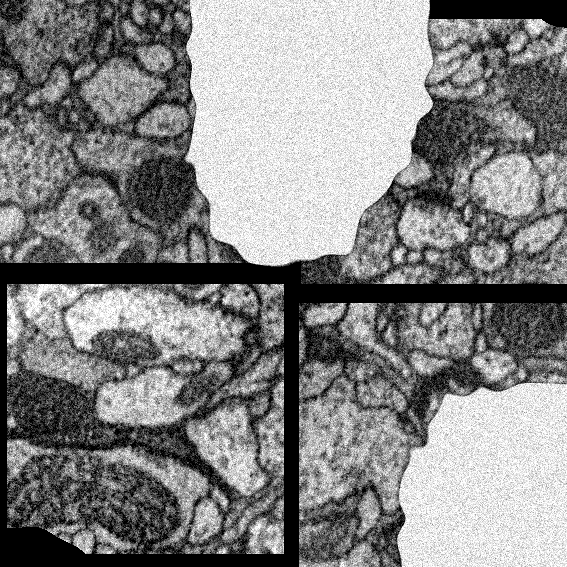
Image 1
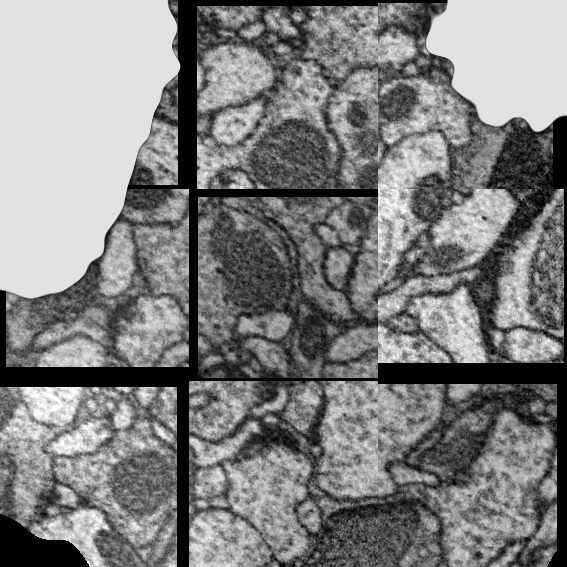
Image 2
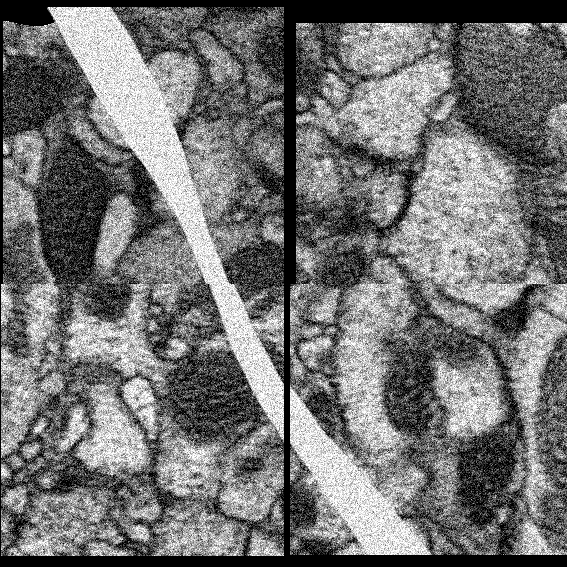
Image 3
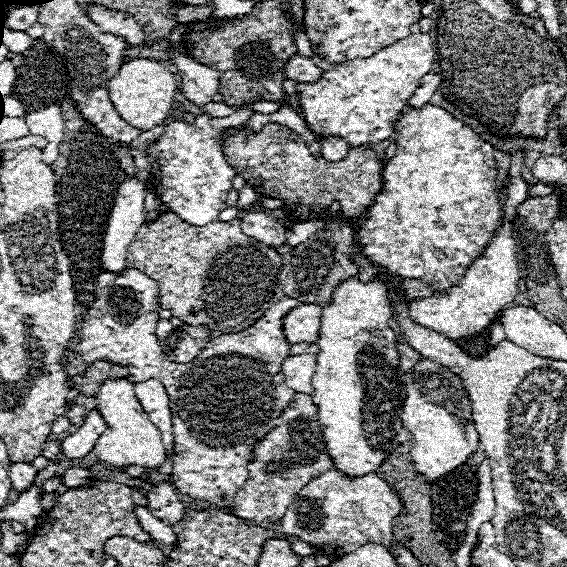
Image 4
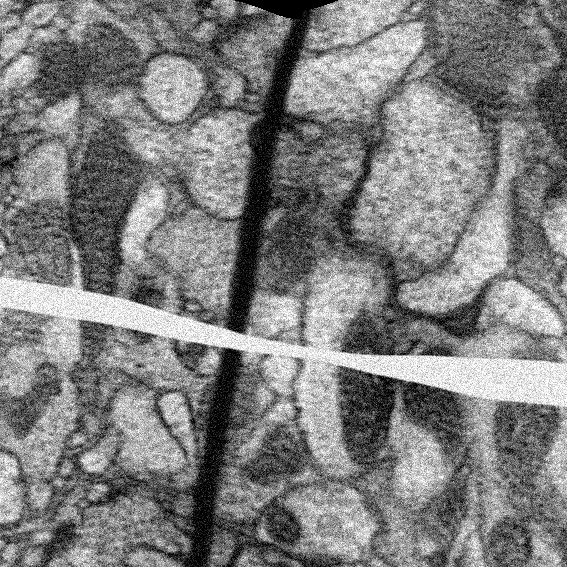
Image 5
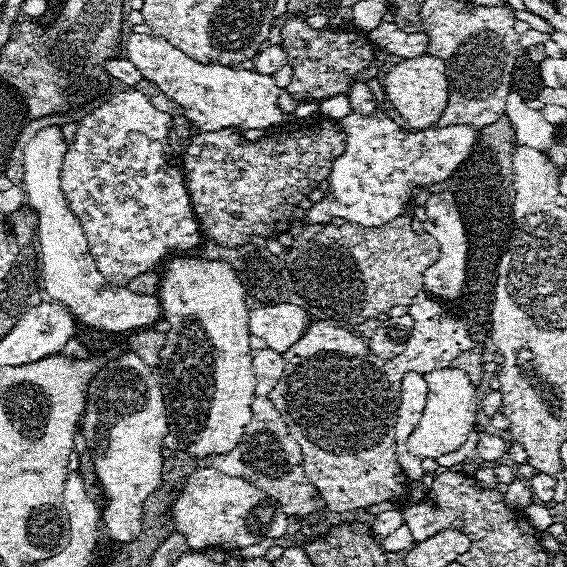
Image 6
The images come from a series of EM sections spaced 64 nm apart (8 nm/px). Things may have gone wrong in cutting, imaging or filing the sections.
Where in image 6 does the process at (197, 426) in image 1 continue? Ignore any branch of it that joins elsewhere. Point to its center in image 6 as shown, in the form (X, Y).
(71, 276)

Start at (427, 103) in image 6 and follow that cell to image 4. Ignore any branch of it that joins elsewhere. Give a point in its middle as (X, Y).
(143, 92)

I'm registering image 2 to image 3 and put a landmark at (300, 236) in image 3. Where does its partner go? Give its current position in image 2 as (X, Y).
(256, 343)

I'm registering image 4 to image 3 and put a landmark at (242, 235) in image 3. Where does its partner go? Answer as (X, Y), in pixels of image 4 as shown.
(231, 234)

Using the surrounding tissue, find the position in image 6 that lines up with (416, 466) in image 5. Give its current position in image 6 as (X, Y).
(134, 452)

